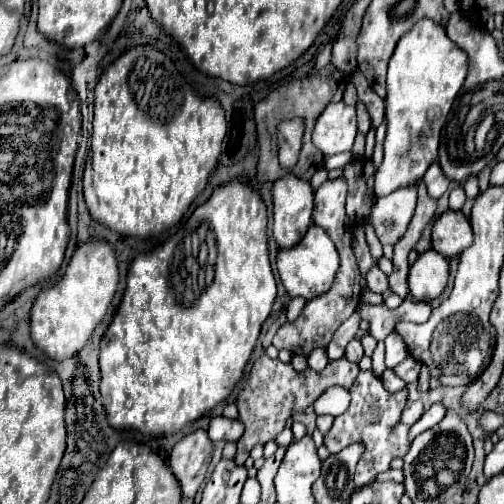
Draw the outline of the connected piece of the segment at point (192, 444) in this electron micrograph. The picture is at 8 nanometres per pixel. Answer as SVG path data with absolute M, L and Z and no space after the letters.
M194 431L174 445L170 453L170 471L178 479L182 497L194 497L204 481L208 463L212 459L212 441L206 431Z

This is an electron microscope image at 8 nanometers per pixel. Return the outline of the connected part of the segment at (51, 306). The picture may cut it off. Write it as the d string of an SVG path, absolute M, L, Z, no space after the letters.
M88 241L74 251L64 277L50 289L40 291L30 313L30 337L50 359L74 357L102 323L118 287L118 263L106 241Z

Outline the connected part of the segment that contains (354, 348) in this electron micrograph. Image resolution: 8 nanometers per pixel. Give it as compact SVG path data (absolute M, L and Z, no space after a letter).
M352 339L348 345L346 345L346 355L344 355L348 361L352 363L358 363L362 357L364 357L364 349L362 349L362 343L360 339Z

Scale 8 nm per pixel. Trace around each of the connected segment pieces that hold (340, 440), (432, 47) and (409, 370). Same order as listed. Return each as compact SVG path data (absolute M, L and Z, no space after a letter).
M362 371L362 373L358 373L354 385L350 387L350 395L352 395L352 403L350 403L348 411L334 417L334 425L326 433L324 445L328 447L328 451L336 451L336 449L340 451L352 443L364 445L364 455L358 461L358 467L354 473L356 487L362 487L364 483L374 481L378 473L388 471L390 461L394 457L404 457L410 449L410 439L408 439L410 427L400 425L400 415L402 415L406 399L408 399L408 389L388 393L382 387L380 377L376 377L372 371Z
M418 21L410 33L402 35L398 41L394 55L388 63L388 95L386 95L386 141L384 141L384 159L374 177L374 193L376 197L390 195L392 191L416 185L426 169L438 159L438 143L440 143L440 129L446 121L446 113L452 107L454 97L458 95L464 79L468 73L468 57L462 49L458 49L446 35L444 27L436 25L434 21Z
M408 355L400 365L394 367L394 373L396 373L400 379L404 379L406 383L416 381L416 379L418 379L418 371L420 371L420 363L418 363L414 357L410 357L410 355Z

